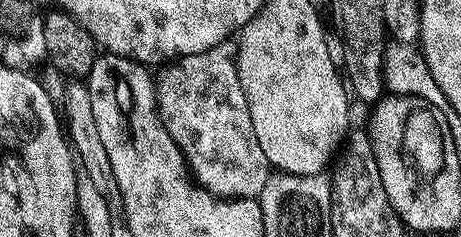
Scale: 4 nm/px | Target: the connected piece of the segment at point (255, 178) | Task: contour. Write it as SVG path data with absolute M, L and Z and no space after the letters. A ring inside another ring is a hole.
M220 42L207 52L170 61L161 72L155 78L157 112L161 115L161 122L167 128L171 140L175 140L175 144L181 149L197 185L204 186L209 193L219 198L260 199L271 176L271 163L267 156L263 156L263 148L259 148L259 140L251 124L247 96L243 92L237 71L234 43Z

